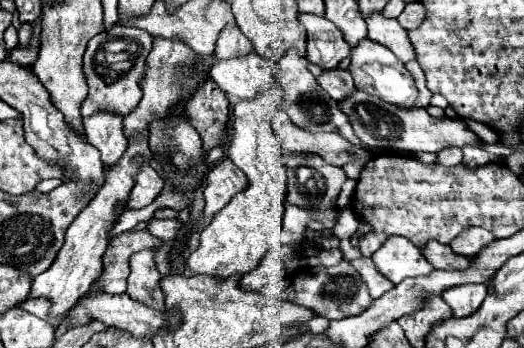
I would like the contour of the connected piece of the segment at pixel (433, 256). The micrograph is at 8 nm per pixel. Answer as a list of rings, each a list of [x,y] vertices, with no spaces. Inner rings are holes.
[[[428,242],[424,250],[424,256],[428,258],[428,262],[432,262],[434,268],[438,270],[468,270],[472,266],[472,258],[464,258],[460,254],[454,254],[450,246],[440,244],[440,242]]]

